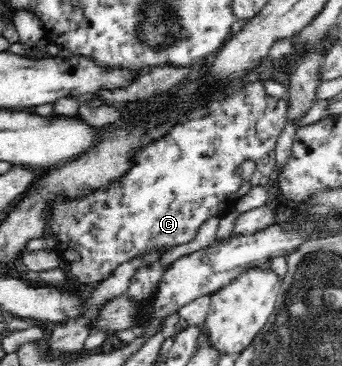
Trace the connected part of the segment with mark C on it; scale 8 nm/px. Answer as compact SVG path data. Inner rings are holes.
M264 81L248 82L227 93L206 115L188 117L170 127L166 135L138 154L138 165L120 183L114 183L106 191L94 191L77 202L62 202L57 206L54 227L50 227L48 235L55 236L55 251L64 259L64 271L70 280L76 284L96 285L108 279L118 266L142 254L160 254L171 247L190 243L207 219L220 219L234 209L238 200L236 191L243 183L240 166L247 160L256 163L249 184L268 184L270 175L278 171L275 149L286 125L286 102L286 97L270 95Z

